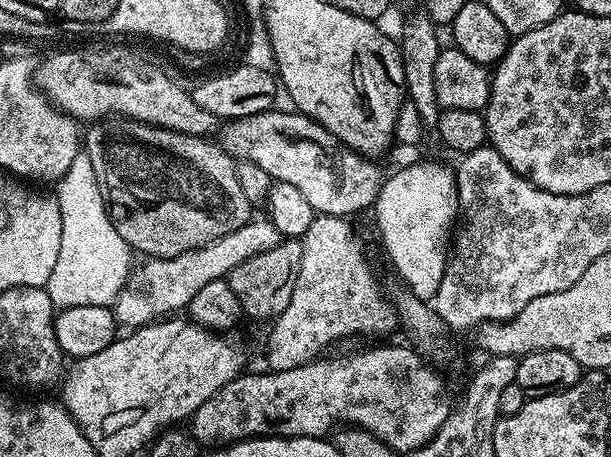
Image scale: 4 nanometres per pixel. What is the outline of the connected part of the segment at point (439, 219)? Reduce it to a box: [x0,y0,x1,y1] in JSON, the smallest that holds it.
[375,163,459,297]

